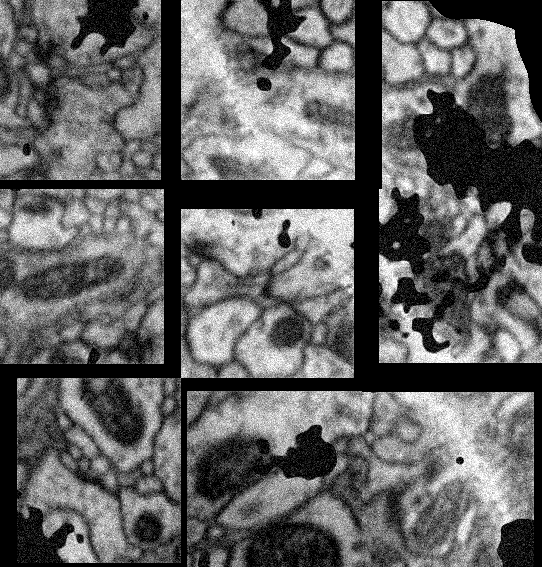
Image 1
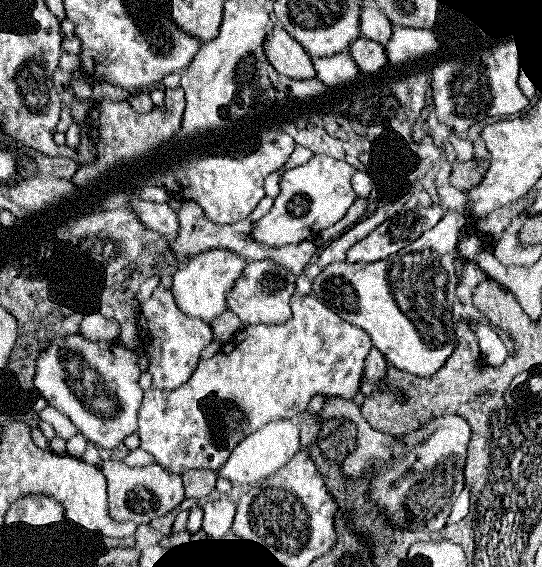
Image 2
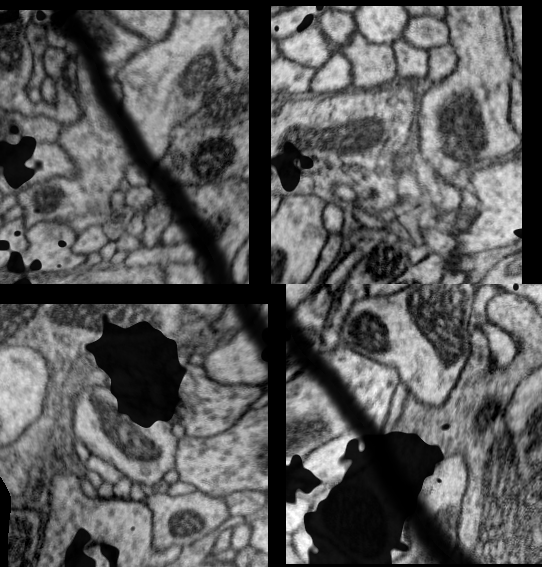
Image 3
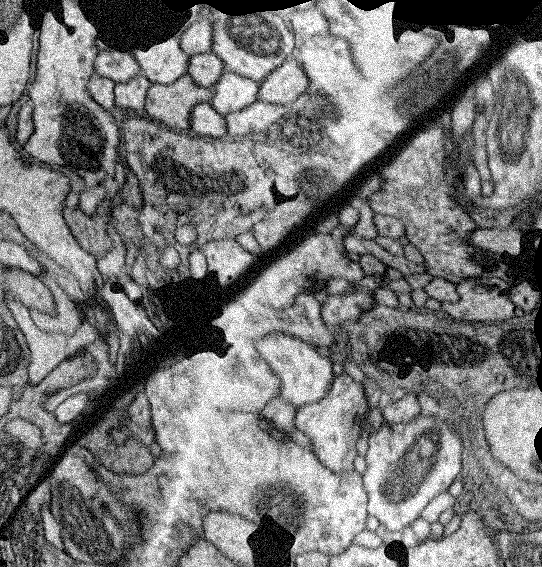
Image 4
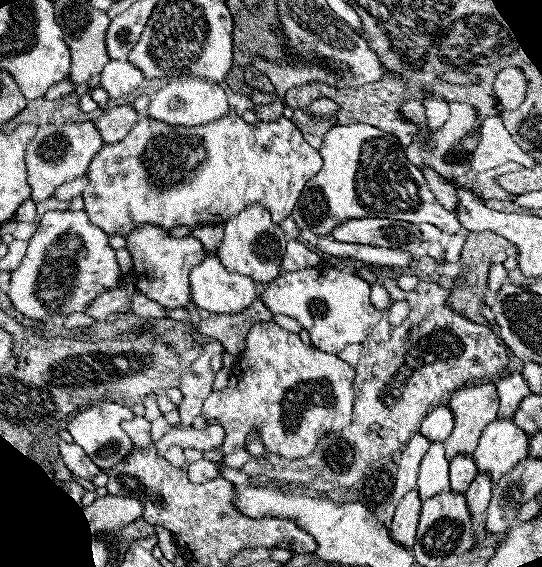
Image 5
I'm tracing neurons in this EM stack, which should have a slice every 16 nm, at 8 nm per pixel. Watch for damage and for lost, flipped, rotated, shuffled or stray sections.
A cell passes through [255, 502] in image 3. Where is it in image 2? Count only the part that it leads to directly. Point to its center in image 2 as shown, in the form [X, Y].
[198, 484]

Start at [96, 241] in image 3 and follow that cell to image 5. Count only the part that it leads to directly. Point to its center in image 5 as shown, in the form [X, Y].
[138, 429]

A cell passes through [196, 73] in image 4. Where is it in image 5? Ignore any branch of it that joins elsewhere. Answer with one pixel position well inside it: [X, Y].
[462, 470]

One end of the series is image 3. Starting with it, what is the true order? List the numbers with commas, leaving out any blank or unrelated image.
3, 2, 4, 1, 5

